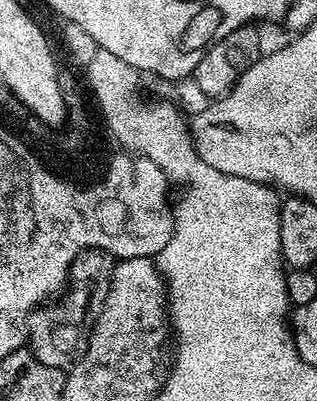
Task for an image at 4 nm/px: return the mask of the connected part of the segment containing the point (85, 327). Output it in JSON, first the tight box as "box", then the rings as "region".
{"box":[27,250,114,370],"region":[[[85,250],[69,266],[69,281],[63,297],[52,304],[38,306],[29,315],[27,348],[33,358],[39,360],[39,364],[65,370],[85,355],[85,350],[89,347],[90,327],[105,305],[114,265],[113,255],[100,250]]]}

